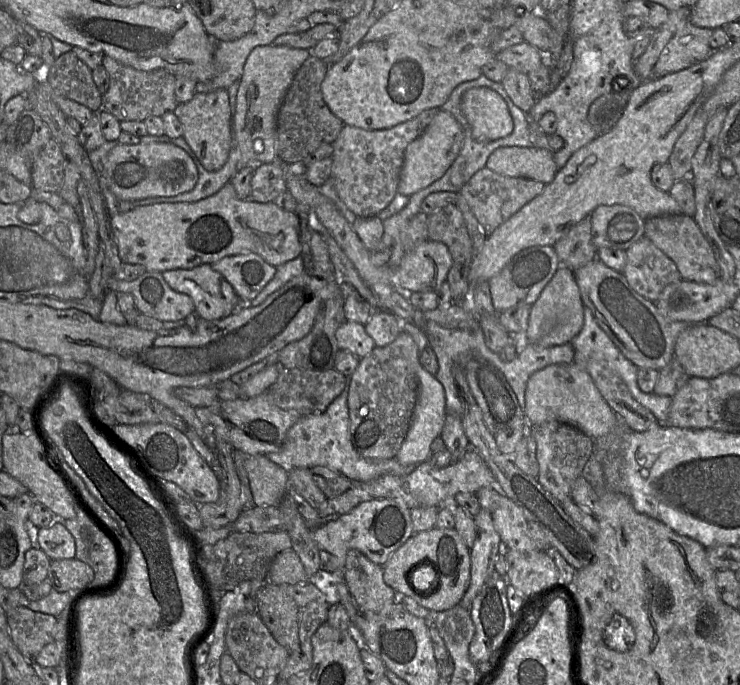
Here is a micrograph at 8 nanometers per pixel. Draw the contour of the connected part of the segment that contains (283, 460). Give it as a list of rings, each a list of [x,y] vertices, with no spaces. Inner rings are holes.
[[[346,378],[345,382],[344,390],[325,411],[301,416],[288,430],[281,449],[277,452],[270,452],[265,456],[282,467],[288,474],[297,468],[312,468],[314,466],[322,466],[338,471],[353,482],[370,481],[387,474],[394,476],[410,474],[417,465],[401,465],[396,458],[365,458],[356,451],[349,433],[347,397],[350,378]]]

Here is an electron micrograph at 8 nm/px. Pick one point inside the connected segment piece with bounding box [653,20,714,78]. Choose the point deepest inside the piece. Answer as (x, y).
(690, 44)

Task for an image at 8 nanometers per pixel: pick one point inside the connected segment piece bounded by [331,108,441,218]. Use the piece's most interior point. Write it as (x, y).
(366, 168)

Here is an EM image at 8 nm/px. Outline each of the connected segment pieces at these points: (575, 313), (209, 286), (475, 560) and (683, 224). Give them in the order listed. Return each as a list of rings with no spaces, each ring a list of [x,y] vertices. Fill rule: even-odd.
[[[560,266],[553,278],[543,289],[537,301],[531,306],[527,329],[522,336],[518,337],[521,340],[520,345],[522,346],[523,341],[526,341],[541,347],[553,347],[571,342],[584,325],[584,310],[585,305],[581,298],[574,271],[568,267]]]
[[[210,264],[161,273],[176,292],[189,296],[201,319],[217,320],[231,315],[241,303],[232,286]]]
[[[482,509],[473,517],[476,539],[470,549],[470,582],[459,605],[470,608],[485,582],[495,573],[496,559],[503,551],[500,535],[496,531],[492,513]]]
[[[671,214],[645,221],[644,236],[676,264],[683,279],[707,284],[722,279],[721,269],[714,251],[693,217],[685,214]]]

